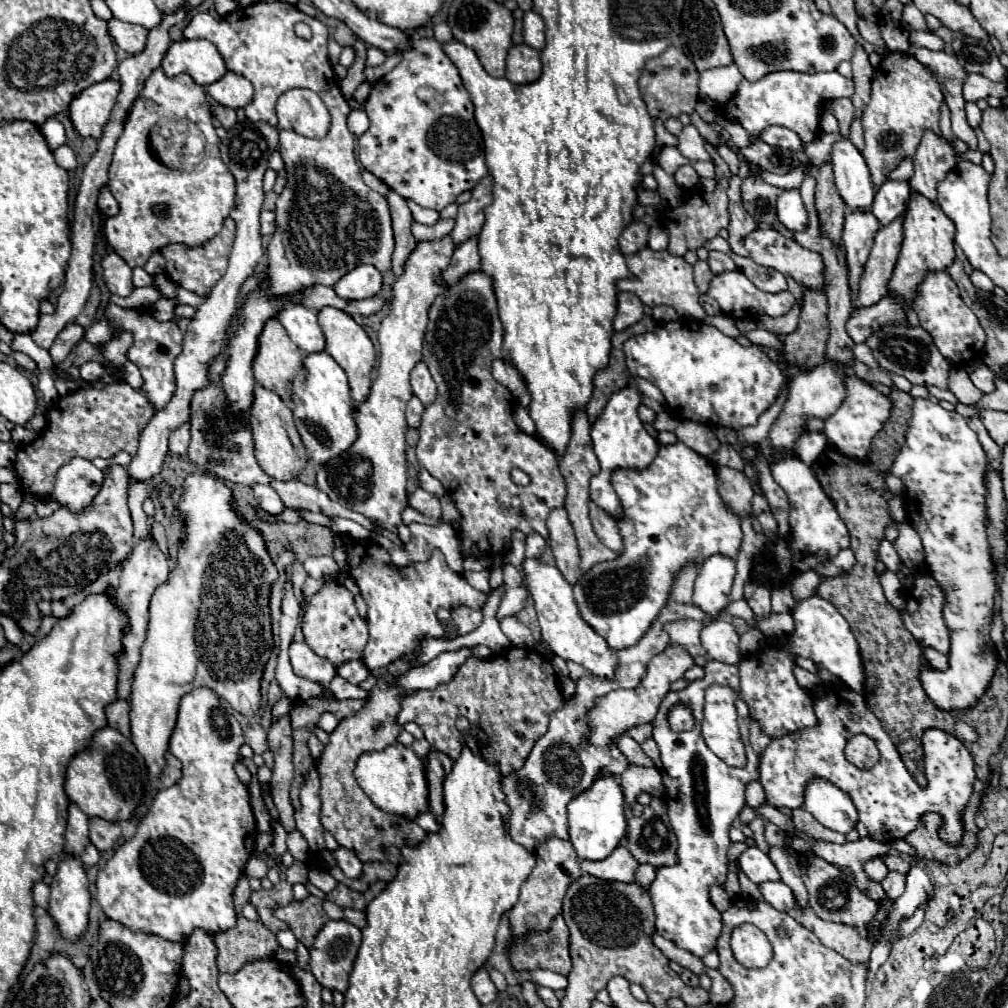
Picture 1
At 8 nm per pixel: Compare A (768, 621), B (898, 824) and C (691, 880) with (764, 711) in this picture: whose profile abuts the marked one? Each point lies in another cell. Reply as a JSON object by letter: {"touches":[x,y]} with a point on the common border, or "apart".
{"A":{"touches":[787,633]},"B":{"touches":[803,729]},"C":{"touches":[746,705]}}

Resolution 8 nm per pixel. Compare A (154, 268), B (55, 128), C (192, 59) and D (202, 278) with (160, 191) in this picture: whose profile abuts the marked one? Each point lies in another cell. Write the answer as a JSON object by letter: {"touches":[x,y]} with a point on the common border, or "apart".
{"A":{"touches":[149,257]},"B":"apart","C":{"touches":[182,73]},"D":{"touches":[195,245]}}

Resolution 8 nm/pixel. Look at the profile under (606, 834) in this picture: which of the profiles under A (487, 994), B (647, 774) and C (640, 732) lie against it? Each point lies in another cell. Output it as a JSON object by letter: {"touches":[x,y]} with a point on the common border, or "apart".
{"A":"apart","B":{"touches":[623,793]},"C":"apart"}

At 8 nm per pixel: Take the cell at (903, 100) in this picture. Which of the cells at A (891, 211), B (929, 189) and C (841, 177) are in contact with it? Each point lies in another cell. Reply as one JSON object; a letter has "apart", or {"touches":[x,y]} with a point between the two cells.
{"A":{"touches":[881,184]},"B":{"touches":[922,136]},"C":{"touches":[869,170]}}

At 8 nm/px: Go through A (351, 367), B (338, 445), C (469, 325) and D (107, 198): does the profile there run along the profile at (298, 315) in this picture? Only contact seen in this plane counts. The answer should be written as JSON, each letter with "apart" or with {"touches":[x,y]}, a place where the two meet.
{"A":{"touches":[321,329]},"B":{"touches":[314,352]},"C":"apart","D":"apart"}

